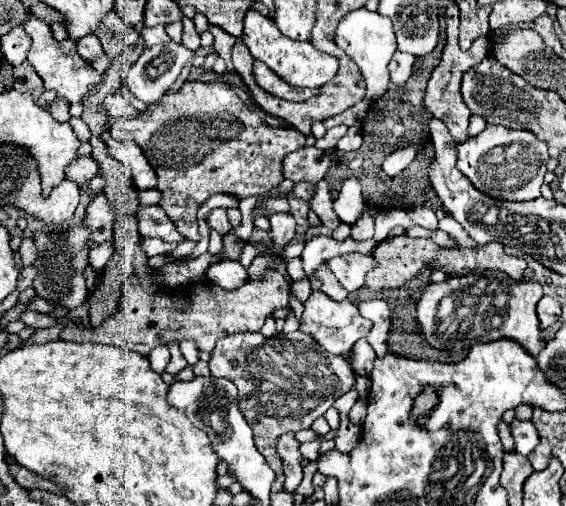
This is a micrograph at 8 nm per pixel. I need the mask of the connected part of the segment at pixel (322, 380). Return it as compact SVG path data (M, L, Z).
M300 330L274 338L264 338L260 332L224 336L214 346L208 366L214 378L226 378L238 388L238 406L254 430L256 448L276 474L282 474L282 460L276 452L278 438L286 432L310 428L338 396L354 386L356 378L342 356L326 354Z

